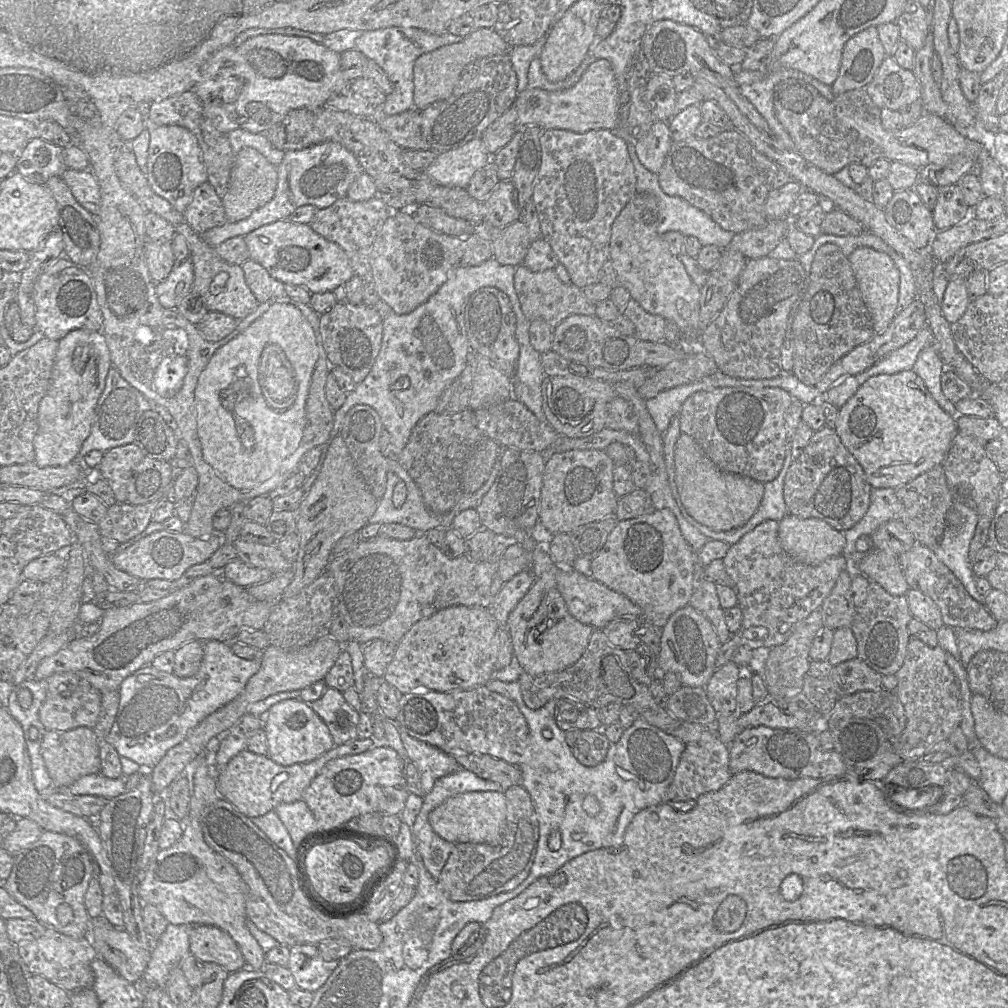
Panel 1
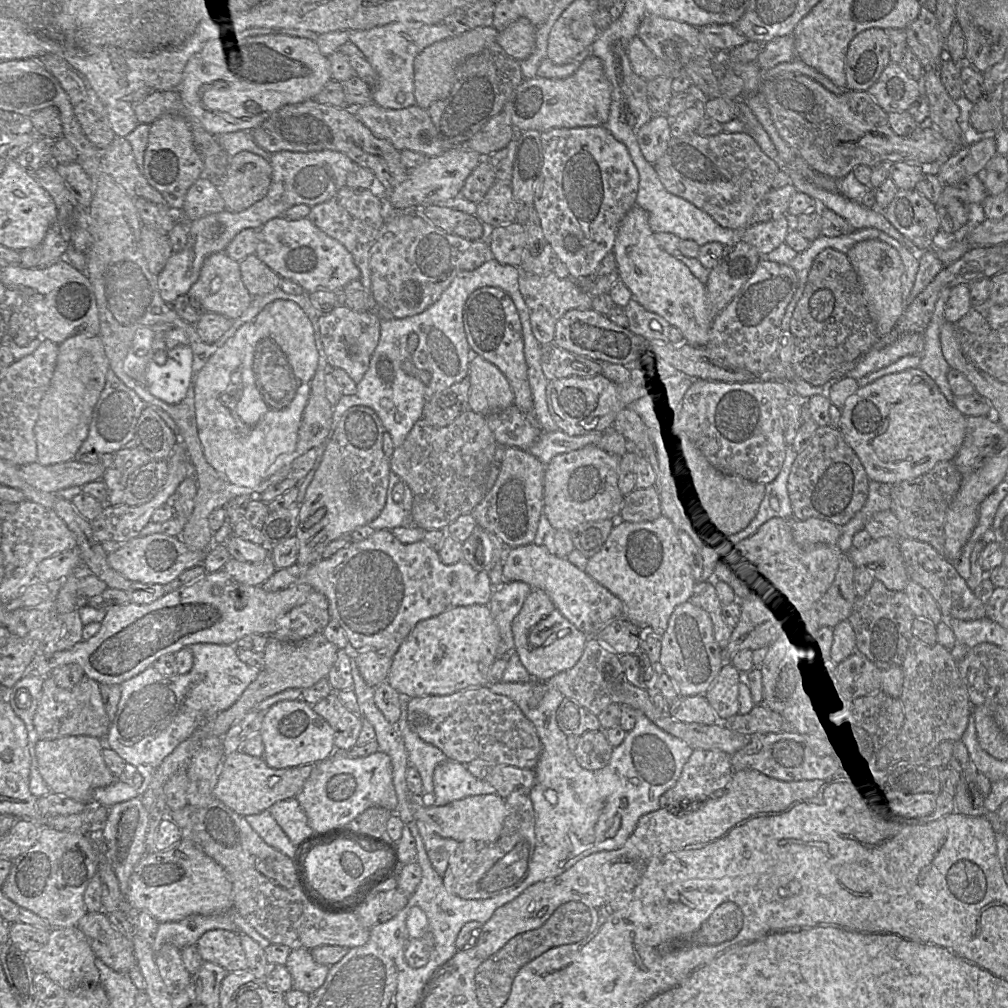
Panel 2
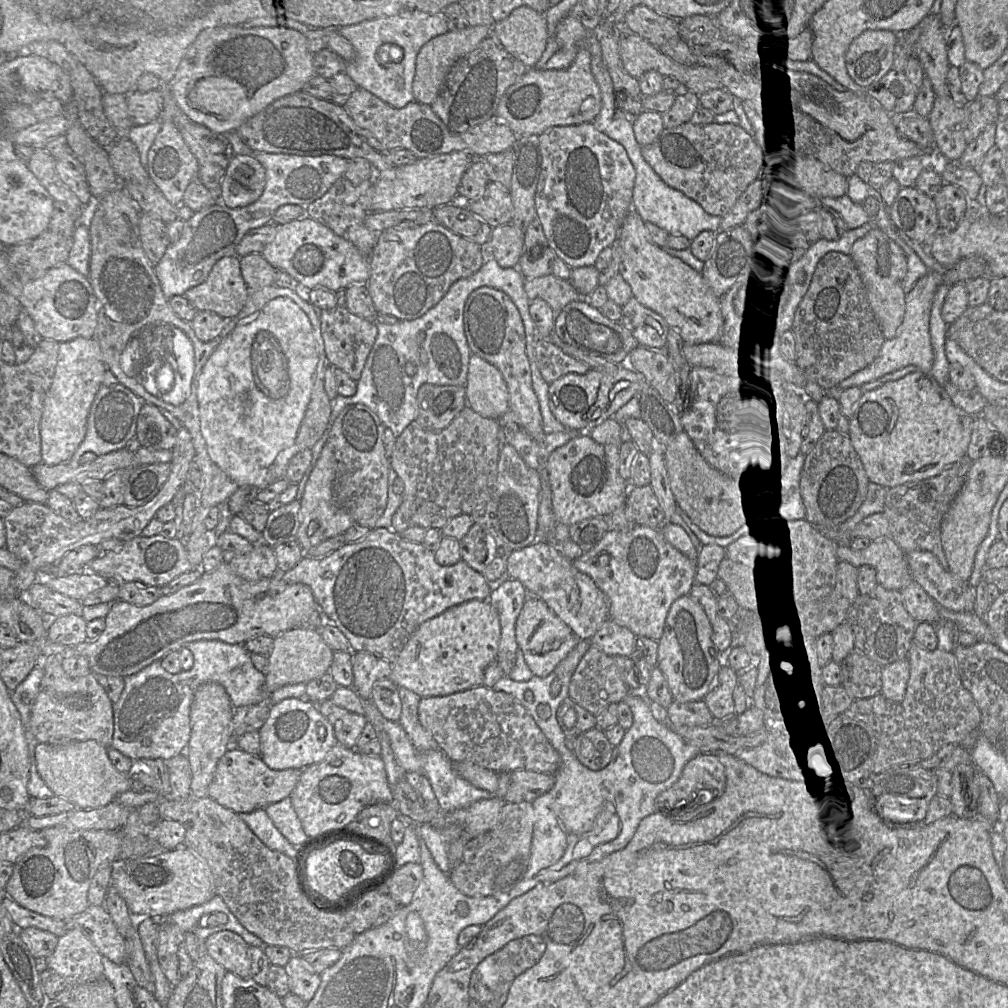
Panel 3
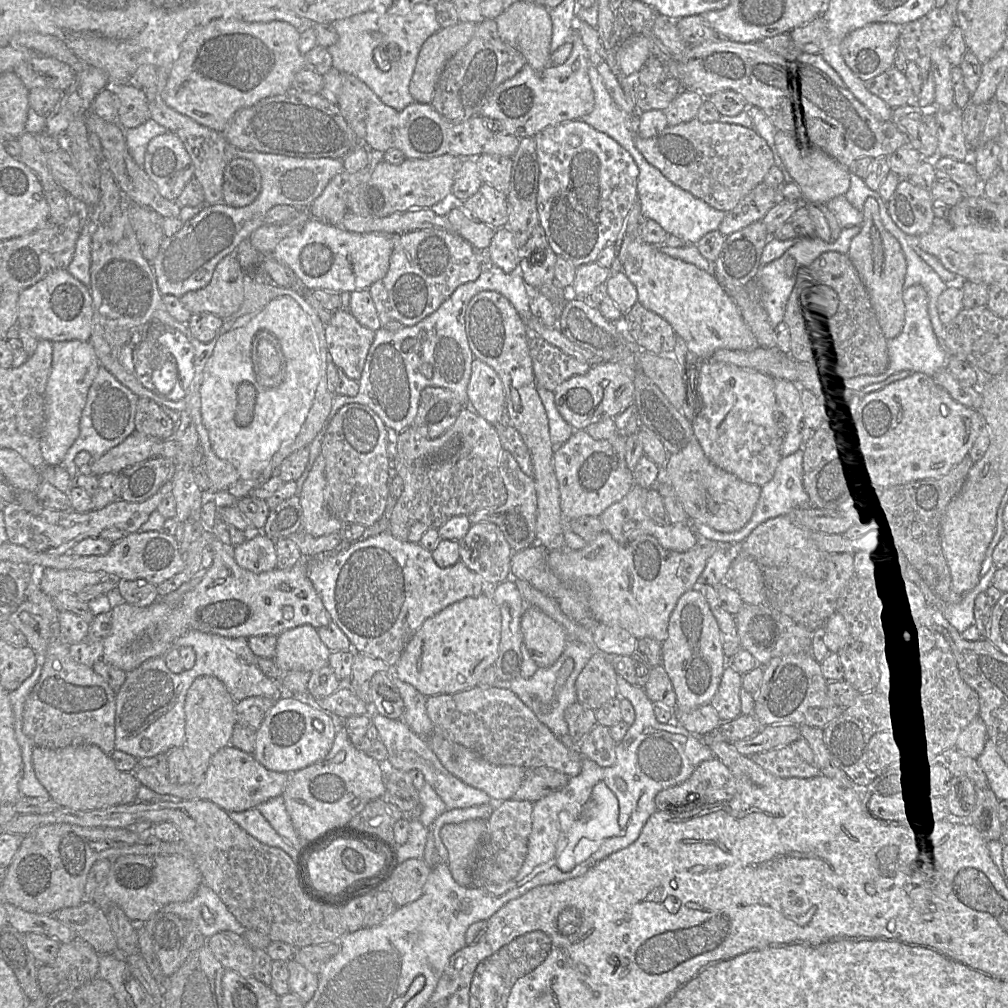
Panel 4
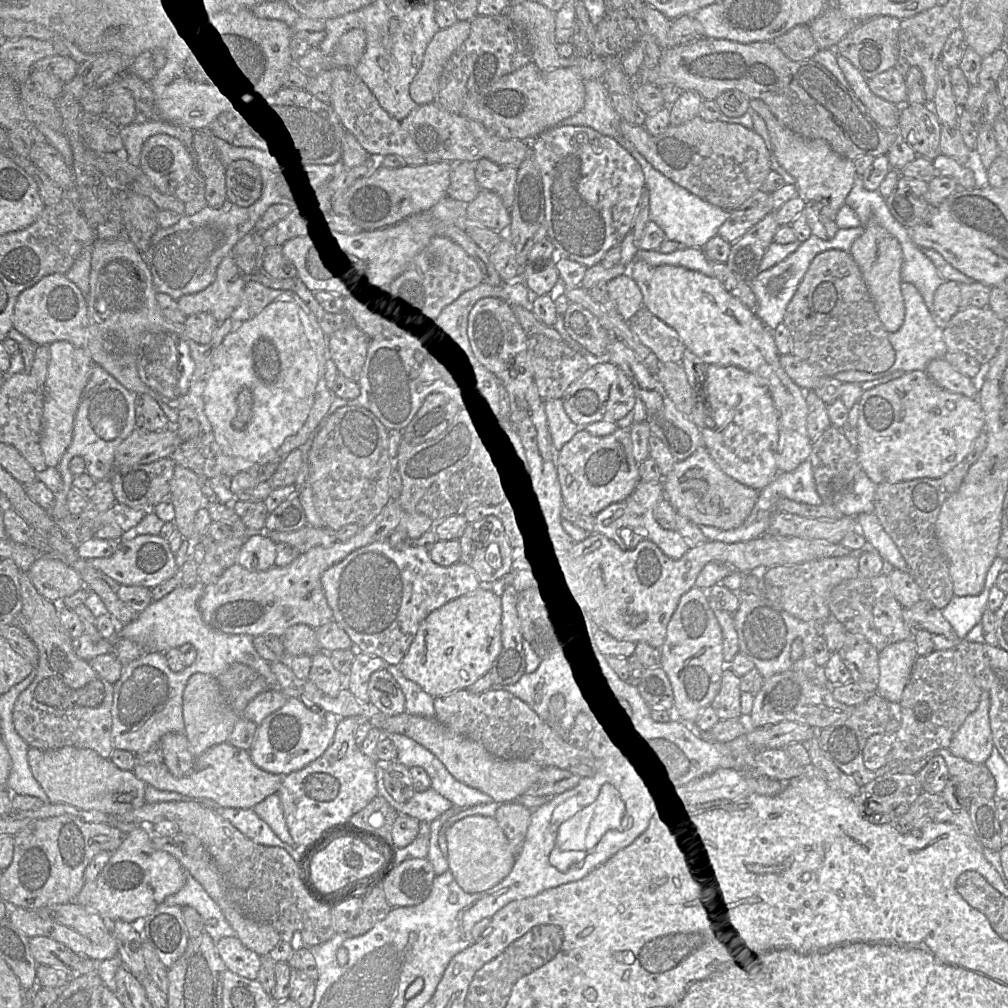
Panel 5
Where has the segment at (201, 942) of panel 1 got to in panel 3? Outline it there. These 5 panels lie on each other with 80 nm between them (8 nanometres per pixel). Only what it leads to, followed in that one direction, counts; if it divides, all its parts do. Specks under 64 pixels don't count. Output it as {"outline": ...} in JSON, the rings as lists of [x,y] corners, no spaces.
{"outline":[[[220,931],[205,939],[206,953],[217,963],[242,978],[251,977],[249,945],[233,931]]]}

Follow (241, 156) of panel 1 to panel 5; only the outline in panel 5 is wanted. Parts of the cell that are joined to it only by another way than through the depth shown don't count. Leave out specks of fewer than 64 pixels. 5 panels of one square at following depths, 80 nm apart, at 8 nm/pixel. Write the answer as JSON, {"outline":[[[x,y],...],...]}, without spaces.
{"outline":[[[237,160],[226,170],[227,200],[238,207],[254,204],[262,192],[259,169],[250,161]]]}

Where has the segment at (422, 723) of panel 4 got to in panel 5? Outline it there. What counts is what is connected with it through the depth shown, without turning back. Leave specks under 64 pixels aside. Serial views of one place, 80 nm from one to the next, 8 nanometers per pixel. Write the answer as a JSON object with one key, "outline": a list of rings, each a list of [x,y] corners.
{"outline":[[[388,664],[387,671],[395,678],[405,695],[405,712],[428,718],[435,717],[434,697],[426,693],[417,683],[407,679],[398,665]]]}

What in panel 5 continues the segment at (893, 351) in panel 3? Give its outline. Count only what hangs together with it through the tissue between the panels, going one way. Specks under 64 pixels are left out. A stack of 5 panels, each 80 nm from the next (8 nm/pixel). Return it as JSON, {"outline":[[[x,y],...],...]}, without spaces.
{"outline":[[[901,282],[901,292],[905,304],[905,319],[902,327],[895,333],[888,334],[888,340],[895,351],[895,362],[886,372],[868,373],[862,371],[843,371],[834,377],[842,383],[858,383],[877,380],[896,371],[911,372],[925,371],[928,364],[937,358],[944,358],[948,352],[943,336],[943,324],[928,309],[922,295],[911,283]]]}

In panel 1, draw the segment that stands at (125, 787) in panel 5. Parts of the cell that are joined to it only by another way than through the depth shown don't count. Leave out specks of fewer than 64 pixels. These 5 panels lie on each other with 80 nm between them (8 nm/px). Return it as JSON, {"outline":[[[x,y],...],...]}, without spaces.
{"outline":[[[78,727],[69,731],[48,731],[41,742],[41,756],[56,789],[67,788],[82,776],[100,771],[100,742],[93,729]]]}

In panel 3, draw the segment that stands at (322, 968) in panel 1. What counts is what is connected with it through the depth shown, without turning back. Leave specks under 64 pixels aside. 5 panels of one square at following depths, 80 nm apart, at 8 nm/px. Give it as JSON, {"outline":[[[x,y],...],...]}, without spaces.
{"outline":[[[293,954],[284,966],[289,977],[290,992],[309,1002],[320,983],[320,974],[308,967],[301,954]]]}

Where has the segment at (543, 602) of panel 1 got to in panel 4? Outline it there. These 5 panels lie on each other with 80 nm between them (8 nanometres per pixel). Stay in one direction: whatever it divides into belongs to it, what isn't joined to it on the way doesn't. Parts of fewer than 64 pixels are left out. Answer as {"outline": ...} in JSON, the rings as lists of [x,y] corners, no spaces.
{"outline":[[[527,606],[521,617],[523,644],[538,668],[554,664],[568,641],[564,628],[535,606]]]}

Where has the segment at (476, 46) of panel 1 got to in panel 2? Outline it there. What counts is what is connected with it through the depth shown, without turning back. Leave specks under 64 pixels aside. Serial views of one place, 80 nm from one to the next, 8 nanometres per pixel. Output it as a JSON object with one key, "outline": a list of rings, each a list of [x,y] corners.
{"outline":[[[493,26],[469,29],[426,47],[414,59],[414,98],[415,105],[427,109],[436,101],[445,99],[451,92],[457,67],[469,56],[479,53],[497,41],[499,32]]]}

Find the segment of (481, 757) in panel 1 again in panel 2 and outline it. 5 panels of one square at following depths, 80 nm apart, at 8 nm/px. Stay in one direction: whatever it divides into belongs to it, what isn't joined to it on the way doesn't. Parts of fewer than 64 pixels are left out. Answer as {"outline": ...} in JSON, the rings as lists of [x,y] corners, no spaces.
{"outline":[[[470,762],[466,767],[473,776],[493,786],[496,794],[504,799],[512,792],[529,795],[535,784],[534,769],[488,762]]]}

